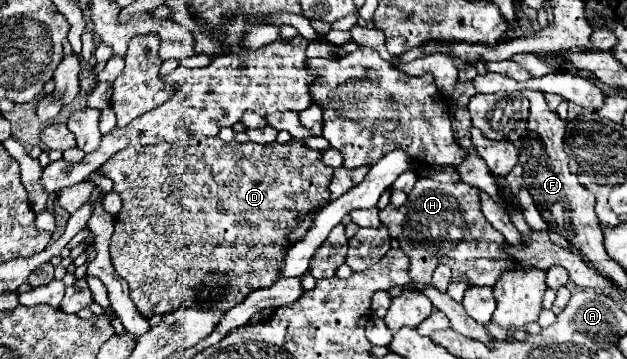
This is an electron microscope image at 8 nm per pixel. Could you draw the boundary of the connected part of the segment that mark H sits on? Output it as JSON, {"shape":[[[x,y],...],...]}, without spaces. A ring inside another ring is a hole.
{"shape":[[[420,177],[404,205],[386,205],[386,209],[380,209],[380,221],[408,255],[408,273],[412,283],[418,285],[436,309],[450,317],[450,327],[466,337],[490,343],[492,337],[486,333],[484,325],[478,325],[476,321],[472,323],[460,303],[431,286],[432,271],[442,263],[452,269],[454,279],[466,275],[472,285],[494,285],[500,271],[514,267],[514,261],[506,257],[506,239],[484,219],[480,211],[478,193],[480,189],[466,183],[438,183],[434,179]]]}

